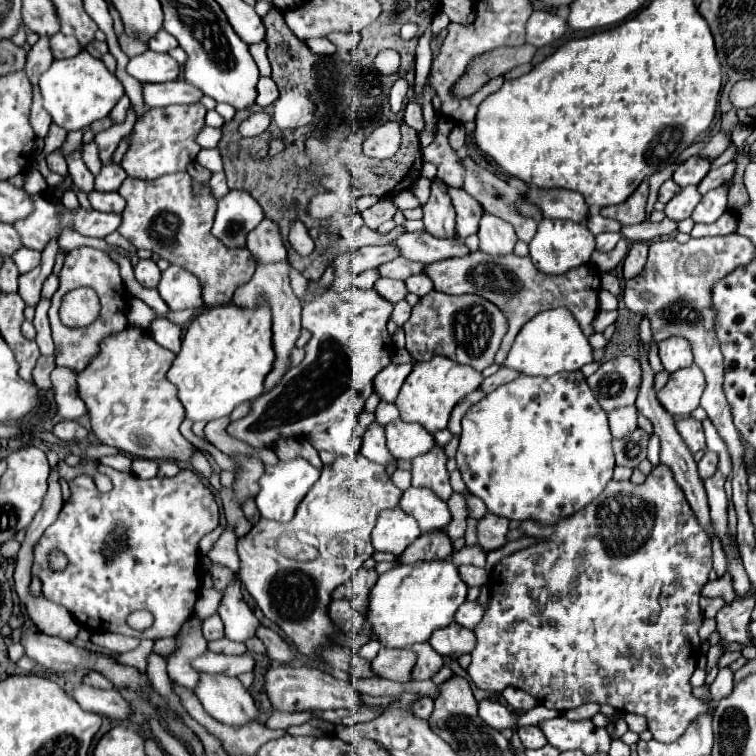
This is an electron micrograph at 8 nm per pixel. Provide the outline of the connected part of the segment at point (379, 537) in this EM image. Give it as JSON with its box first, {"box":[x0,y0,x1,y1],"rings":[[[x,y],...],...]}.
{"box":[371,507,421,555],"rings":[[[399,507],[391,511],[381,511],[375,531],[371,535],[375,551],[387,551],[393,555],[401,555],[417,537],[421,535],[417,521],[401,511]]]}

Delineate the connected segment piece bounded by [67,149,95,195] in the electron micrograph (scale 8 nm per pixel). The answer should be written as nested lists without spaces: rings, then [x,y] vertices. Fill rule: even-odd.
[[[81,149],[67,157],[67,165],[69,165],[69,173],[73,177],[73,185],[77,187],[77,191],[83,191],[85,195],[89,195],[93,191],[93,179],[95,177],[87,171],[85,163],[81,161]]]

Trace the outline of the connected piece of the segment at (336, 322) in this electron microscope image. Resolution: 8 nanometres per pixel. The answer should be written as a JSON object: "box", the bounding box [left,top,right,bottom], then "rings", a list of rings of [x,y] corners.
{"box":[227,281,395,449],"rings":[[[311,281],[303,307],[303,327],[313,333],[311,341],[305,345],[307,355],[303,363],[295,369],[291,367],[281,377],[275,389],[265,391],[251,403],[251,411],[243,419],[237,419],[227,427],[227,433],[233,439],[239,439],[255,449],[263,449],[273,447],[273,443],[283,437],[305,437],[315,431],[327,431],[329,421],[343,413],[351,401],[355,401],[355,415],[361,413],[367,397],[373,393],[373,377],[391,363],[395,345],[387,333],[387,321],[391,319],[393,305],[387,299],[383,299],[375,289],[359,289],[359,311],[343,311],[353,303],[351,295],[355,293],[355,289],[349,289],[345,293],[333,293],[331,289],[327,289],[323,295],[315,293],[315,289],[317,283]]]}

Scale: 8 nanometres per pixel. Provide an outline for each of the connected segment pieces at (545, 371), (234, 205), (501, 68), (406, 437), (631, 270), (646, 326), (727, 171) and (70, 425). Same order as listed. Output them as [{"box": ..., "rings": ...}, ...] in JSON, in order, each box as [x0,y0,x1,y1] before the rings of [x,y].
[{"box":[503,307,593,377],"rings":[[[559,307],[535,315],[521,327],[511,351],[507,353],[507,359],[503,361],[503,367],[515,369],[521,375],[551,377],[559,371],[577,371],[583,365],[591,363],[593,361],[591,351],[593,349],[575,317],[565,307]]]},{"box":[213,189,263,247],"rings":[[[231,189],[219,199],[213,235],[227,247],[245,247],[247,233],[263,219],[261,205],[241,189]]]},{"box":[451,45,535,99],"rings":[[[531,45],[497,47],[489,53],[483,53],[467,65],[467,71],[455,83],[451,93],[457,99],[471,97],[475,91],[479,91],[491,79],[505,75],[507,71],[511,71],[513,67],[517,67],[521,63],[529,63],[533,59],[533,55],[535,55],[535,47],[531,47]]]},{"box":[385,419,435,459],"rings":[[[401,419],[389,423],[385,427],[387,433],[387,447],[395,459],[415,459],[435,447],[435,439],[425,427],[415,423],[403,423]]]},{"box":[623,243,649,279],"rings":[[[633,243],[631,245],[631,249],[625,257],[625,263],[623,263],[625,279],[633,279],[643,271],[645,261],[647,261],[647,249],[649,249],[647,243]]]},{"box":[639,317,652,354],"rings":[[[643,317],[639,323],[639,336],[644,342],[647,354],[649,353],[649,343],[652,339],[652,331],[650,321],[648,318]]]},{"box":[699,161,737,195],"rings":[[[735,161],[723,165],[723,167],[711,169],[711,171],[707,173],[707,177],[703,179],[703,183],[699,183],[699,191],[701,191],[701,195],[705,195],[705,193],[711,191],[711,189],[721,187],[725,181],[731,181],[733,175],[735,175],[735,169],[737,169],[737,163],[735,163]]]},{"box":[53,421,89,441],"rings":[[[59,421],[53,427],[53,433],[63,441],[81,441],[89,435],[89,429],[85,429],[79,421]]]}]

